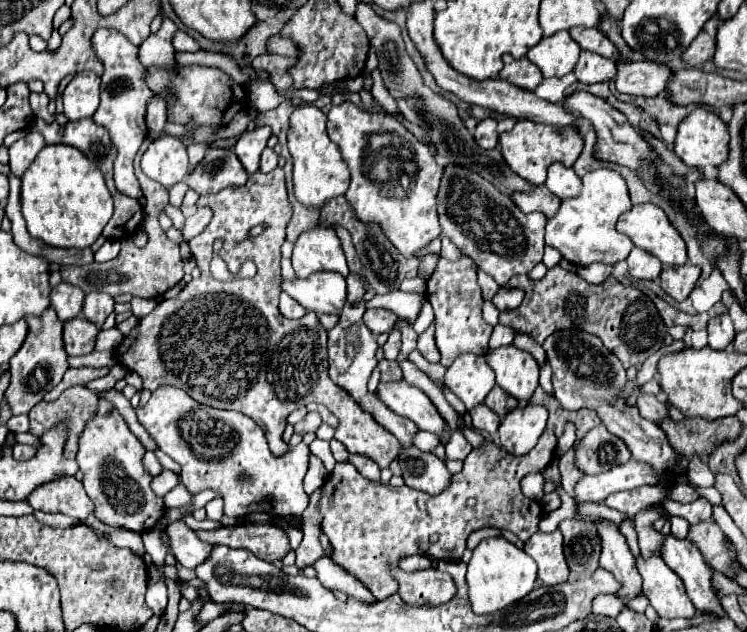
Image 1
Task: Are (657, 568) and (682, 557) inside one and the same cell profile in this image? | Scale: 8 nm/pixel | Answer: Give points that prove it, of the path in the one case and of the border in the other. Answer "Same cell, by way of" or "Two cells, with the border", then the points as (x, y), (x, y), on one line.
Two cells, with the border (660, 553), (664, 562), (684, 582), (686, 592), (697, 608), (697, 611)

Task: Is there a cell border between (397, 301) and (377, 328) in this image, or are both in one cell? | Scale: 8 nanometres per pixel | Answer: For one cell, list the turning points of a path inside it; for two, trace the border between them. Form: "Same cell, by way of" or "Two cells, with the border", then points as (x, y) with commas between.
Two cells, with the border (367, 309), (385, 308), (386, 310), (390, 310), (390, 312), (394, 312), (394, 314), (398, 316), (400, 321)

